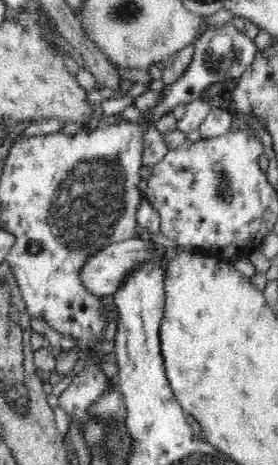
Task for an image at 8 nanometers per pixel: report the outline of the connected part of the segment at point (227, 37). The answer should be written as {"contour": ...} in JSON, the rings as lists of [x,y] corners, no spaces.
{"contour":[[[210,26],[208,29],[193,43],[194,53],[190,65],[186,67],[182,77],[172,83],[165,85],[162,89],[164,99],[161,104],[155,108],[149,109],[149,117],[156,123],[161,115],[166,112],[172,112],[179,103],[189,104],[194,100],[200,99],[202,93],[210,85],[217,81],[224,81],[228,78],[238,81],[241,75],[253,64],[257,55],[258,47],[254,40],[248,35],[244,35],[232,27]]]}

